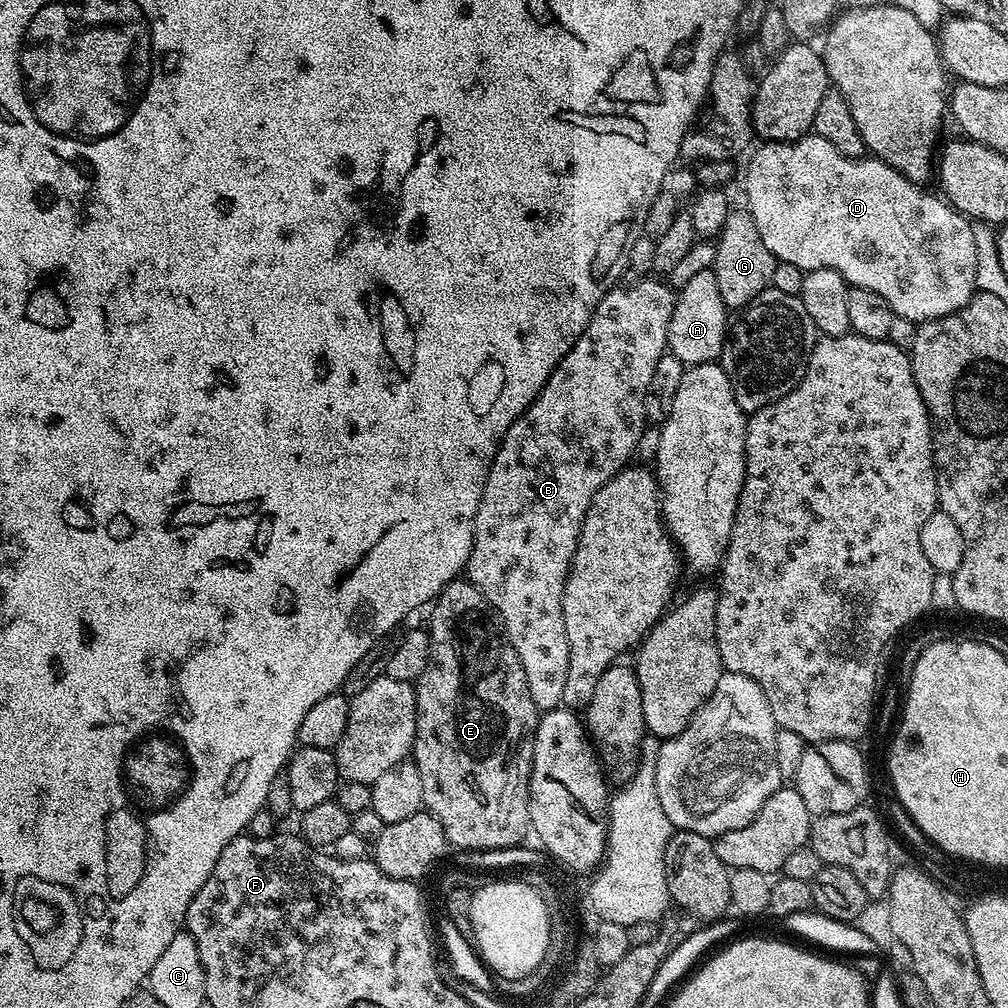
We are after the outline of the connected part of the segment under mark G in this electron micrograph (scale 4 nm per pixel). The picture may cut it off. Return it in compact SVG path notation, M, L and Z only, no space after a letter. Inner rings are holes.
M746 210L729 211L726 226L722 226L720 235L714 241L716 257L711 266L714 278L718 278L718 290L722 294L722 302L730 310L743 310L768 288L772 287L774 270L778 263L774 254L766 250L762 242L762 234L758 234L758 226L754 226L754 218Z

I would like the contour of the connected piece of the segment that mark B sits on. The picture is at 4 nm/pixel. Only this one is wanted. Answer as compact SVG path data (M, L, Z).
M645 278L640 280L636 284L625 283L623 286L617 286L611 288L608 293L602 297L598 302L598 306L592 309L592 321L586 326L586 330L578 338L578 342L574 342L574 346L571 350L565 354L562 358L562 362L558 362L558 366L550 374L550 378L546 382L546 386L542 386L542 390L538 394L538 398L534 401L529 408L523 412L518 419L510 426L510 430L505 434L503 440L500 442L499 448L496 450L496 457L494 462L490 466L490 474L486 478L486 486L482 490L482 498L478 502L478 510L476 511L476 517L474 518L474 526L472 527L472 549L470 550L470 558L468 559L468 567L466 569L466 578L468 579L478 591L486 598L489 609L498 617L499 623L502 625L502 631L509 644L512 645L514 654L518 654L518 662L522 666L522 674L526 674L526 682L528 683L528 689L530 690L530 702L534 702L537 713L543 714L559 708L562 705L562 689L566 686L566 669L570 666L570 642L566 642L566 622L564 621L564 615L562 614L562 594L564 593L564 587L566 586L566 578L568 577L568 571L572 565L572 559L574 558L574 550L578 546L578 537L580 536L580 527L582 522L586 518L586 510L590 506L590 502L594 498L594 494L598 494L598 490L602 490L602 486L606 486L606 482L610 482L610 478L614 478L619 474L623 468L629 467L632 455L636 452L636 447L640 444L640 439L644 436L644 428L646 429L646 421L644 419L644 403L646 402L646 390L650 386L650 378L654 378L654 369L658 366L658 362L664 355L666 355L666 349L668 347L668 327L670 326L670 318L672 317L672 307L676 305L676 292L668 286L663 279L660 278Z

